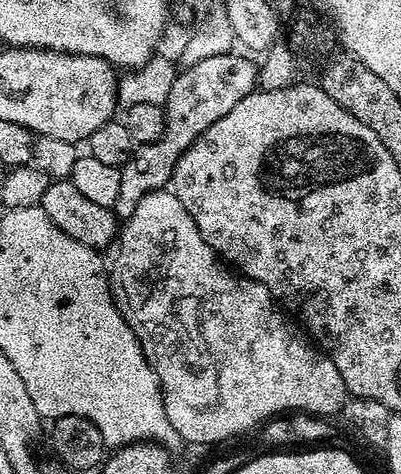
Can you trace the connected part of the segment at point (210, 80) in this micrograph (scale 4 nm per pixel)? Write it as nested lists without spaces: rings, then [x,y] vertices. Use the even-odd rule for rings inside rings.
[[[231,51],[224,54],[218,54],[212,58],[206,58],[202,62],[191,65],[177,74],[172,83],[171,90],[165,101],[166,110],[166,131],[156,143],[148,145],[139,145],[135,148],[128,164],[122,166],[120,175],[120,195],[116,195],[114,212],[119,218],[125,219],[136,211],[136,207],[142,199],[149,193],[157,193],[165,190],[173,182],[174,168],[178,160],[193,147],[199,137],[204,135],[210,127],[220,119],[224,119],[240,99],[244,99],[250,93],[255,92],[256,86],[260,81],[260,69],[257,64],[253,65],[249,61],[251,58],[237,57],[237,52]]]

